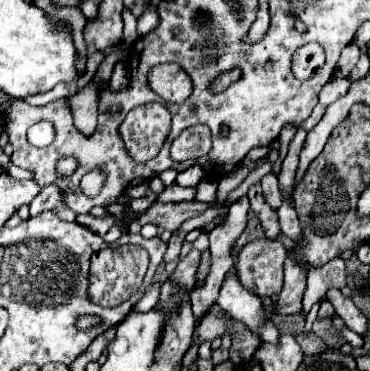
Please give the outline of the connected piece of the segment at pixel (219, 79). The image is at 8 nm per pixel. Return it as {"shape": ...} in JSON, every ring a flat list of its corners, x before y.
{"shape":[[232,68,230,72,220,72,220,74,210,82,210,90,212,90,214,94,218,94,218,92,226,90,234,80,238,80,238,76,240,76,238,68]]}

